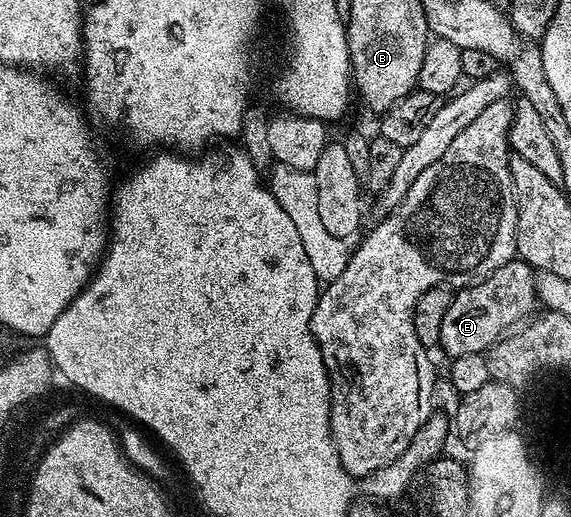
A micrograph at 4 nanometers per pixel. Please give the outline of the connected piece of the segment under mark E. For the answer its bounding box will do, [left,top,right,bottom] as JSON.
[440,258,538,358]

